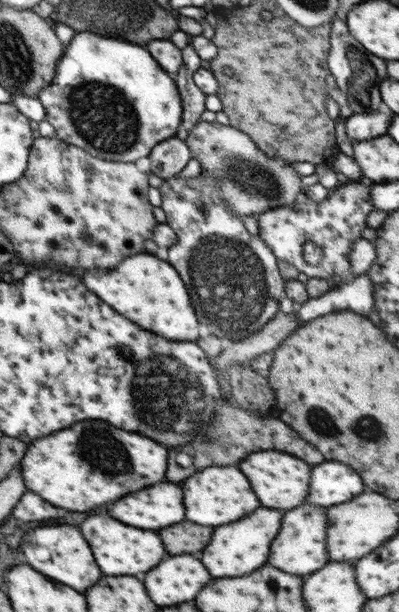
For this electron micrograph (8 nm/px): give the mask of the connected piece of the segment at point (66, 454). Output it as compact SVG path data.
M82 420L29 442L19 464L28 491L36 492L58 508L84 512L112 502L112 498L122 498L124 494L162 482L166 478L166 460L166 448L142 434L114 428L102 420Z

